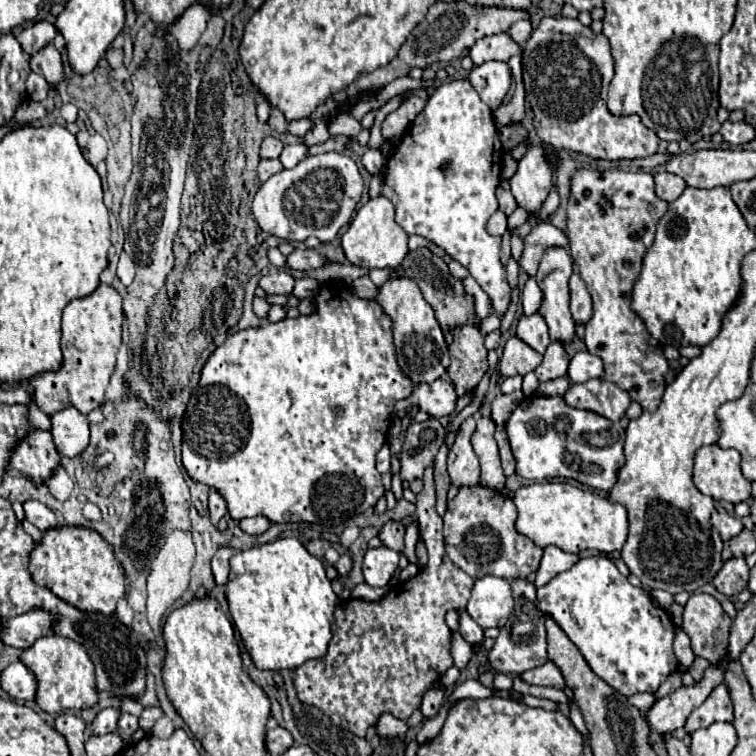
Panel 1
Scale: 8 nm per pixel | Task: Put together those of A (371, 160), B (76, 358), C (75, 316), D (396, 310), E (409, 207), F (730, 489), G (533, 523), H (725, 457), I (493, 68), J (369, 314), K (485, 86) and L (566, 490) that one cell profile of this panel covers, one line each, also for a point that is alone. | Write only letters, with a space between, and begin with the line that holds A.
A
B C
D
E
F H
G L
I K
J

